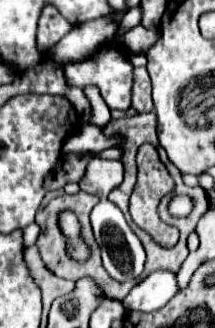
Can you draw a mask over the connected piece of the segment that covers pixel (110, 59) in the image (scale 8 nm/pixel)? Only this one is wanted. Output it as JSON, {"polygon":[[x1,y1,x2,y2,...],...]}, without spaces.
{"polygon":[[103,46,99,52,95,52,91,58,65,64,63,74,67,84,73,84,77,88,83,86,97,86,101,92,101,98,111,110,129,110,131,108,131,90,133,90,133,64,127,54,117,50,115,46]]}

